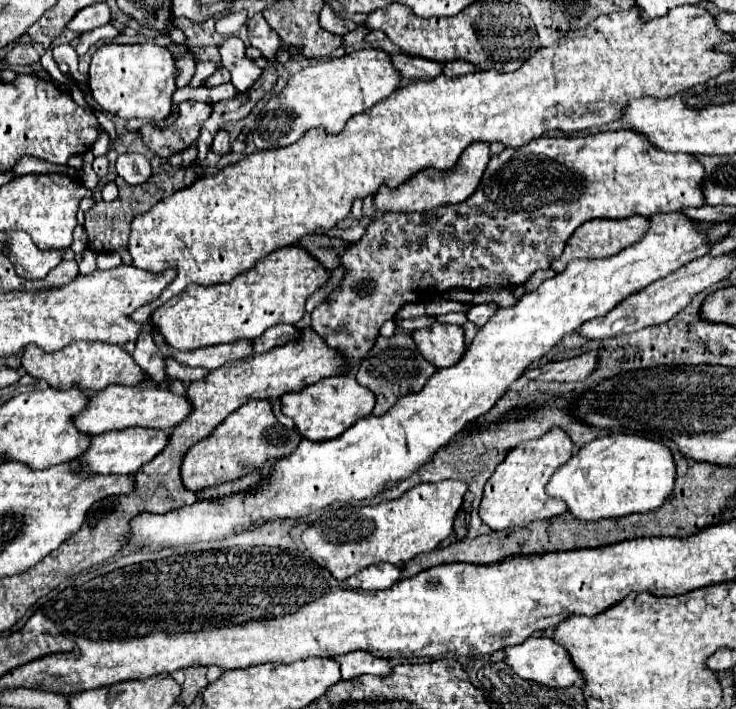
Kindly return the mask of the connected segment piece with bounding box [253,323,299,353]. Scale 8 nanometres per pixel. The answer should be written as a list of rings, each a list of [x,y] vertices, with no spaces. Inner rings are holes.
[[[273,325],[271,329],[267,329],[267,333],[263,333],[261,337],[257,337],[253,341],[253,351],[255,353],[265,353],[277,345],[285,345],[289,341],[295,341],[299,337],[299,329],[295,329],[293,325]]]

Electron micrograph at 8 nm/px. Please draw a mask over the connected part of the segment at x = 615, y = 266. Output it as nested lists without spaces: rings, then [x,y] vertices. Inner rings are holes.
[[[667,213],[651,217],[651,229],[647,235],[635,245],[619,251],[617,255],[605,259],[579,259],[571,261],[563,273],[557,273],[553,279],[543,281],[535,291],[525,293],[521,301],[509,309],[499,309],[487,325],[479,329],[471,347],[467,347],[463,359],[447,369],[437,369],[435,375],[427,381],[425,389],[419,393],[403,395],[385,415],[361,417],[355,425],[351,425],[341,437],[333,437],[327,441],[307,441],[303,439],[299,447],[285,459],[281,459],[273,471],[263,477],[257,485],[253,485],[247,493],[231,493],[221,497],[219,501],[195,501],[193,505],[179,507],[175,511],[163,515],[143,513],[131,521],[131,543],[137,541],[141,547],[161,545],[161,547],[177,547],[187,543],[201,541],[219,541],[231,537],[237,527],[255,523],[257,519],[287,519],[287,517],[303,517],[311,511],[323,509],[335,501],[359,501],[371,499],[385,487],[395,485],[397,481],[415,473],[421,465],[429,463],[433,455],[445,447],[457,433],[461,433],[471,421],[485,415],[509,389],[509,385],[519,379],[531,363],[539,361],[545,353],[549,353],[565,335],[577,331],[585,321],[607,315],[617,303],[627,299],[629,295],[645,289],[649,283],[677,271],[689,261],[703,257],[711,251],[711,243],[699,221],[683,215],[683,213]]]

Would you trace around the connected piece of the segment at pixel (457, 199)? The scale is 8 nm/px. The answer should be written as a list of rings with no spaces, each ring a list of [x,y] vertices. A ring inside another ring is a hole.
[[[475,143],[465,149],[465,153],[459,157],[455,169],[449,171],[435,171],[425,169],[423,173],[411,177],[411,181],[405,181],[399,185],[399,189],[379,189],[379,193],[373,195],[373,207],[377,211],[401,211],[401,213],[413,213],[413,211],[431,211],[443,205],[457,205],[463,203],[479,185],[481,175],[489,163],[489,145],[487,143]]]

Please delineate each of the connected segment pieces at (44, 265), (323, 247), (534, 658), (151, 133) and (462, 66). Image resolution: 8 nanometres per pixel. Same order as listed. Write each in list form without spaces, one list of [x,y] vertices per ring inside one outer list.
[[[7,231],[7,237],[5,255],[23,279],[43,279],[63,259],[63,251],[37,249],[31,237],[23,231]]]
[[[311,235],[305,237],[299,245],[303,245],[315,259],[323,261],[327,269],[335,269],[339,267],[339,251],[343,251],[349,243],[345,243],[339,237],[327,237],[327,235]]]
[[[529,637],[527,641],[523,641],[519,645],[507,647],[503,653],[505,653],[505,663],[521,679],[535,681],[535,683],[541,683],[547,687],[569,687],[569,685],[575,685],[577,679],[581,679],[579,671],[573,667],[573,663],[569,659],[569,653],[565,653],[565,649],[559,643],[555,643],[553,639]]]
[[[183,101],[179,109],[177,121],[173,121],[169,127],[159,129],[153,125],[141,127],[141,139],[143,143],[159,157],[167,159],[191,145],[195,145],[199,137],[199,125],[211,115],[209,103],[197,103],[197,101]]]
[[[459,59],[457,61],[449,61],[443,67],[443,73],[447,77],[459,77],[459,75],[467,75],[467,73],[473,73],[473,71],[477,71],[475,65],[467,63],[467,61],[459,61]]]

